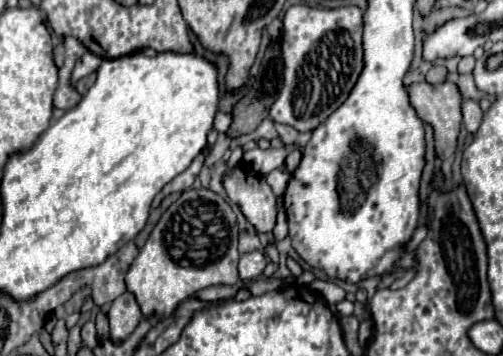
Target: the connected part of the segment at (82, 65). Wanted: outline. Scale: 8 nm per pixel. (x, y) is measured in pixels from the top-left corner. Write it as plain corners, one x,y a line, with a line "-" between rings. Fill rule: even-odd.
87,51
87,53
77,61
77,65
73,67
73,73
71,73
71,85
77,85
77,81
79,81
83,75
89,75
89,73
97,71
99,65
101,65
101,57
97,57
95,53

